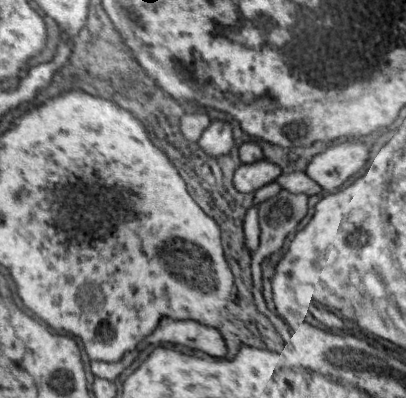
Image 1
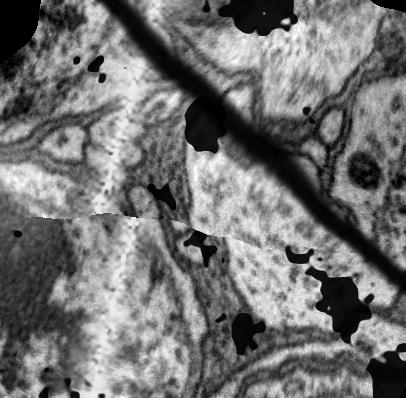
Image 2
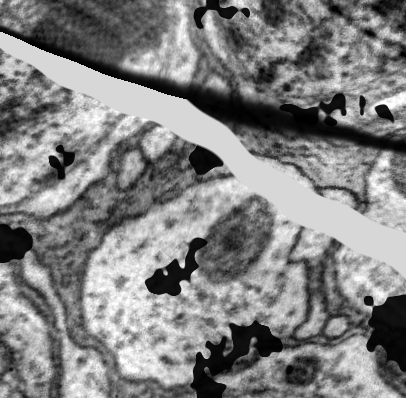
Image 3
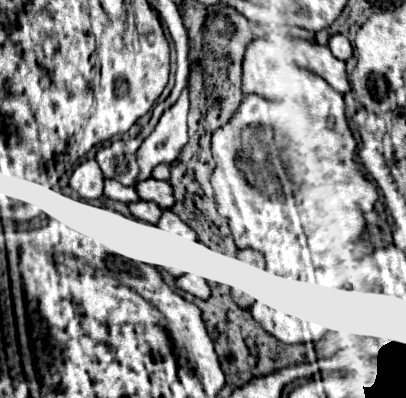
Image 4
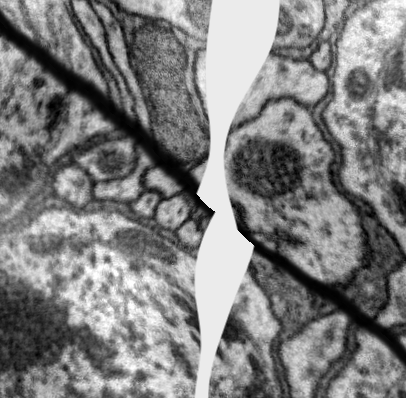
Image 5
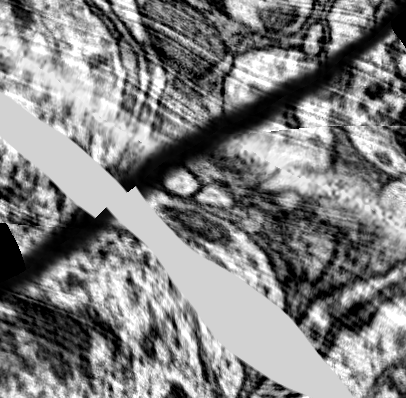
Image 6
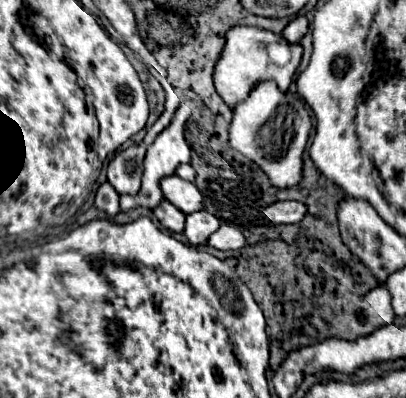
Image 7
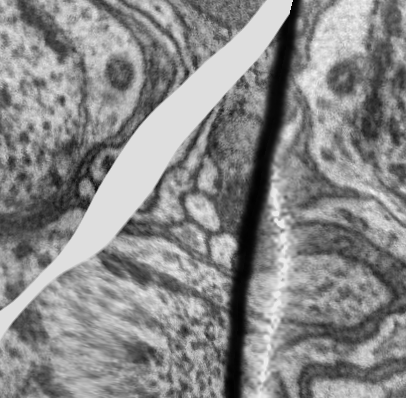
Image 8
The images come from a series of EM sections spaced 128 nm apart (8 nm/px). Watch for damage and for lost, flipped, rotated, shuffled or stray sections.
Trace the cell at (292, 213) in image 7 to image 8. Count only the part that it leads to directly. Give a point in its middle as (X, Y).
(367, 216)

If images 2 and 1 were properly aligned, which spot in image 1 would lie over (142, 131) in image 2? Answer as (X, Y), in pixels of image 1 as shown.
(246, 212)

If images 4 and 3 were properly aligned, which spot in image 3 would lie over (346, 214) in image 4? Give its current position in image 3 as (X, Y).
(158, 349)

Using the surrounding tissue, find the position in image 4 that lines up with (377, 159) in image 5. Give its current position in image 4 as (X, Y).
(388, 156)

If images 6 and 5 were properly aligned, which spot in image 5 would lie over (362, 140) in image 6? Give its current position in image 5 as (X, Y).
(363, 202)

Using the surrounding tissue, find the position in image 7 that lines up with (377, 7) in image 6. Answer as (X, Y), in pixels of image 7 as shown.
(370, 8)

